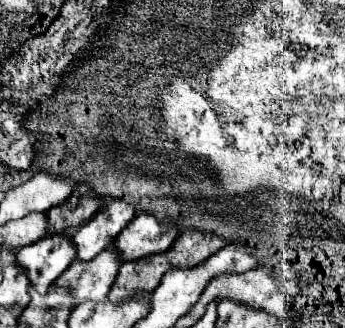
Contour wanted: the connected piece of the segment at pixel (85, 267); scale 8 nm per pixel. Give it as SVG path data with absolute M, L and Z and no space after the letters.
M111 245L105 251L101 251L101 255L95 255L95 259L91 259L89 263L81 263L79 259L75 259L61 273L57 283L73 289L75 307L83 301L101 303L109 295L109 287L113 287L119 265L121 259L117 259L117 251L113 251Z

